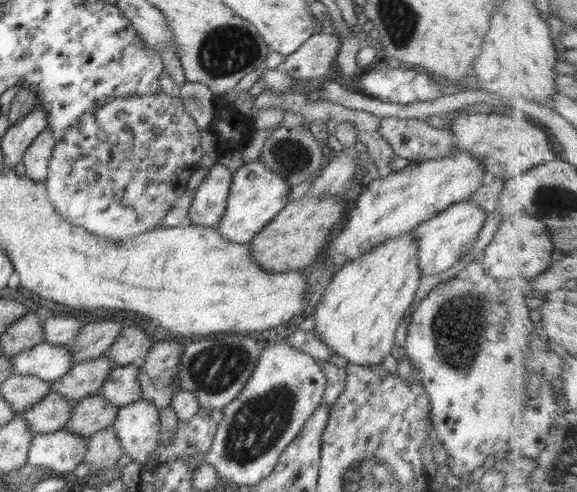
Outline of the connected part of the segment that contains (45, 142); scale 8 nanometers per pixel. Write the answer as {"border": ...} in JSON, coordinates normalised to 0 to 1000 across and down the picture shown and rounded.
{"border":[[[83,258],[69,268],[64,278],[40,313],[36,327],[43,337],[42,346],[47,360],[62,370],[76,372],[81,364],[81,337],[99,289]]]}

